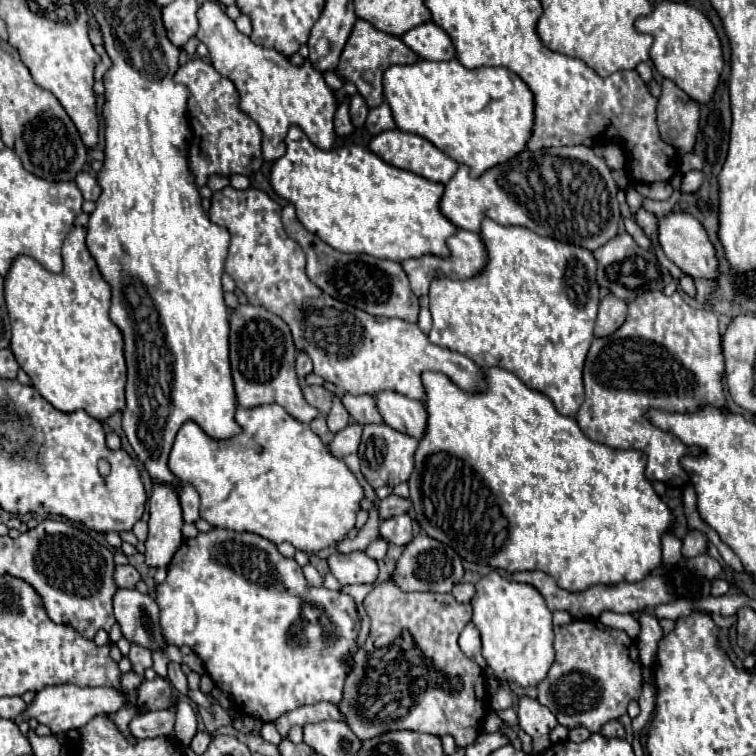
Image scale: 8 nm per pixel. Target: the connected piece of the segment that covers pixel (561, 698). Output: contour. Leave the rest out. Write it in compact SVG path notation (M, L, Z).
M588 620L556 626L554 634L556 660L548 676L538 684L538 702L550 708L558 724L566 728L584 726L592 734L600 732L608 720L624 716L628 702L640 696L642 668L638 648L628 634Z

